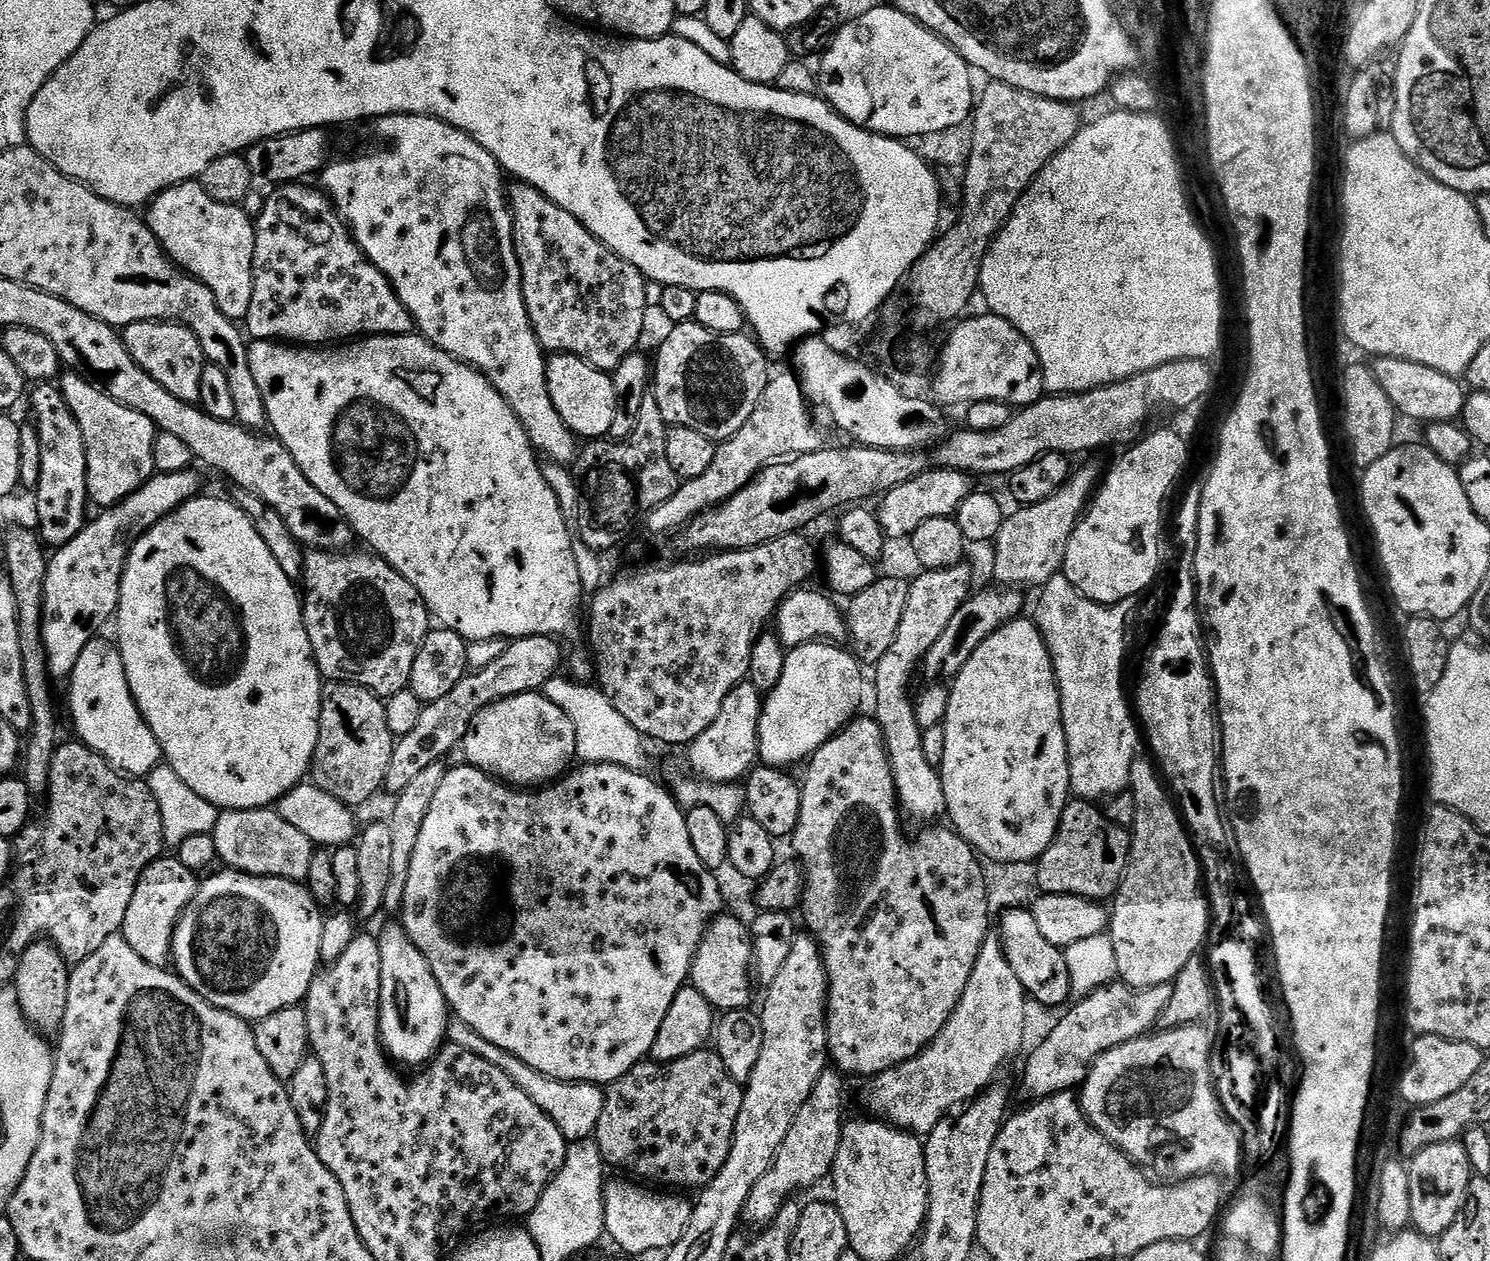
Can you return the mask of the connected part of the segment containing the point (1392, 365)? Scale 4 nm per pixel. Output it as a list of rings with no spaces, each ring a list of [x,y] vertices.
[[[1389,356],[1375,357],[1370,367],[1382,390],[1386,390],[1386,398],[1390,398],[1390,402],[1403,419],[1405,416],[1408,420],[1421,420],[1421,425],[1427,426],[1456,422],[1463,417],[1466,388],[1457,377],[1447,376],[1430,366],[1422,366],[1406,358]]]

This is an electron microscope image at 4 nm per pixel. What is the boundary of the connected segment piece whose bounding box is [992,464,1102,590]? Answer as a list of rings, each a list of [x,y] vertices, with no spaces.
[[[1094,465],[1077,467],[1068,481],[1054,495],[1046,498],[1046,502],[1017,507],[1017,512],[1005,519],[1002,530],[994,541],[996,561],[992,564],[992,572],[996,575],[995,583],[1006,588],[1025,590],[1031,584],[1043,586],[1050,578],[1057,576],[1064,566],[1066,546],[1101,480],[1102,472]]]

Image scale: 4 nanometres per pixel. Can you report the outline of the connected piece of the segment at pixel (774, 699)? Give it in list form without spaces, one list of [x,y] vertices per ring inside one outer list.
[[[817,642],[814,644],[803,644],[797,648],[791,649],[785,655],[784,658],[784,669],[782,670],[782,678],[778,682],[778,686],[772,692],[767,693],[764,702],[764,712],[760,716],[760,760],[769,768],[783,768],[785,770],[791,769],[791,764],[803,765],[824,743],[830,739],[830,737],[841,732],[847,724],[851,724],[854,717],[857,715],[856,712],[860,708],[860,703],[864,700],[864,672],[865,669],[862,667],[859,660],[856,659],[855,655],[847,647],[837,646],[827,642]]]

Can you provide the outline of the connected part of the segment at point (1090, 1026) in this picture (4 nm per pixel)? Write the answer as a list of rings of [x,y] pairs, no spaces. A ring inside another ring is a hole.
[[[1113,982],[1090,996],[1077,999],[1067,1009],[1069,1012],[1059,1017],[1050,1038],[1041,1047],[1027,1053],[1025,1090],[1032,1098],[1043,1098],[1079,1089],[1097,1058],[1126,1042],[1149,1035],[1163,1021],[1166,1006],[1170,1006],[1172,989],[1172,984],[1132,988],[1123,982]]]

